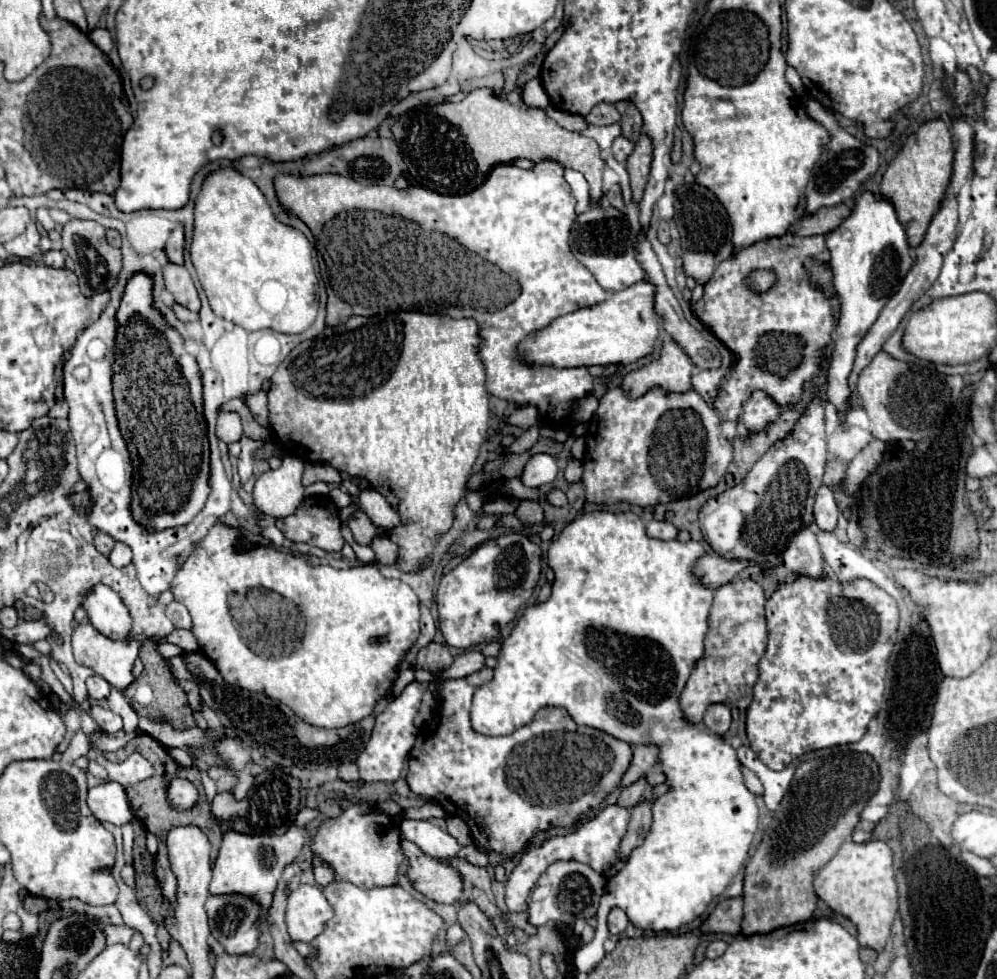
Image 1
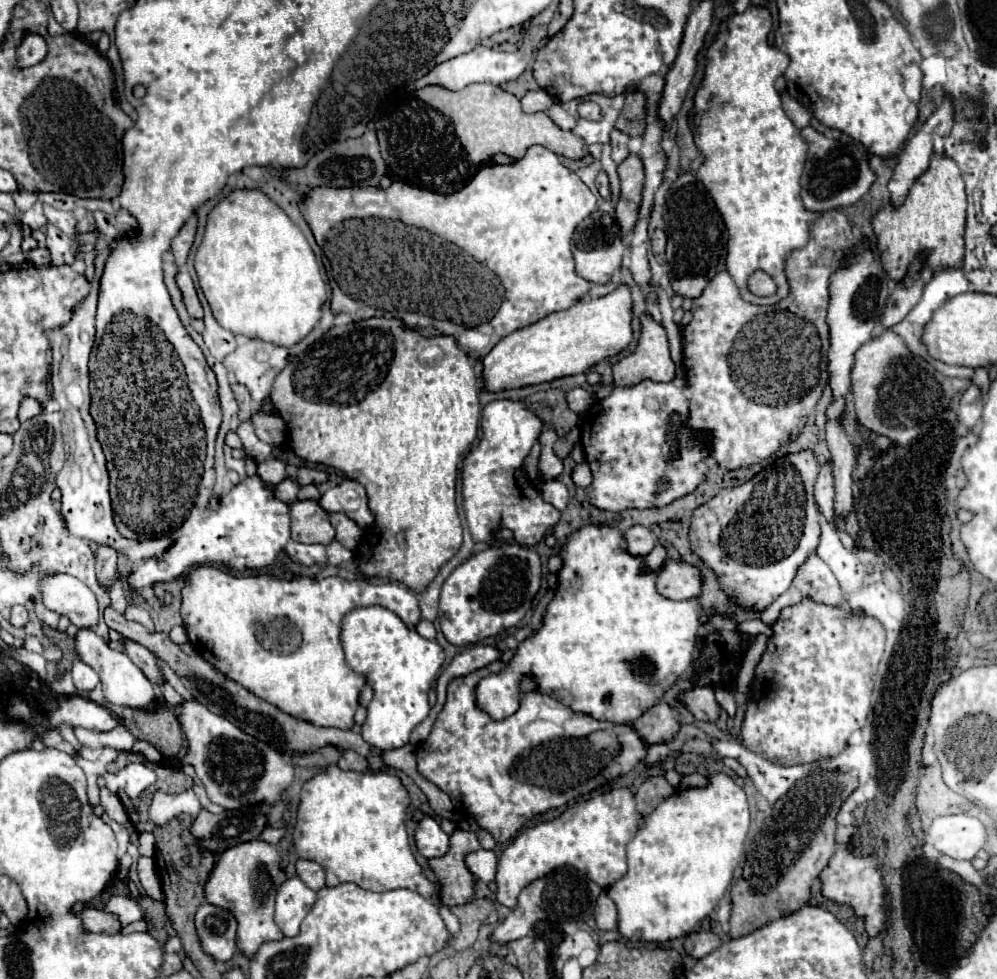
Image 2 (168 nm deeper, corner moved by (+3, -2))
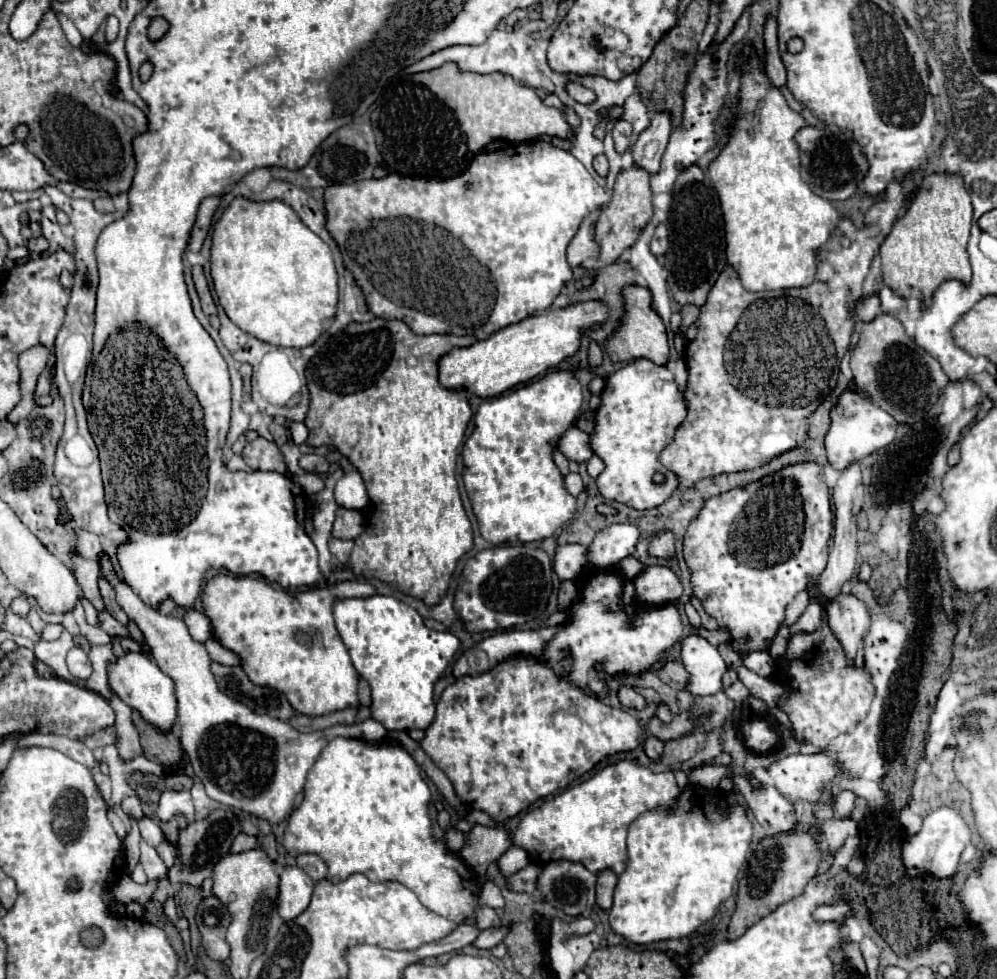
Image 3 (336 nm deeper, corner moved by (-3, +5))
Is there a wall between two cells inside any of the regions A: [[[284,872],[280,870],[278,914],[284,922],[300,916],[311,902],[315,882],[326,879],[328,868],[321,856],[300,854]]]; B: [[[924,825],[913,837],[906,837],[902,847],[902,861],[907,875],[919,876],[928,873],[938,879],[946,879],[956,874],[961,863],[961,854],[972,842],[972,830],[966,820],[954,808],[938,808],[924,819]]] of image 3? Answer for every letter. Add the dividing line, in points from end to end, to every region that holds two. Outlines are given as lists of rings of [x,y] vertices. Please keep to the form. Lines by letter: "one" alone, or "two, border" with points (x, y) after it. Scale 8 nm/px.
A: two, border (292, 863), (300, 867), (315, 881)
B: one

